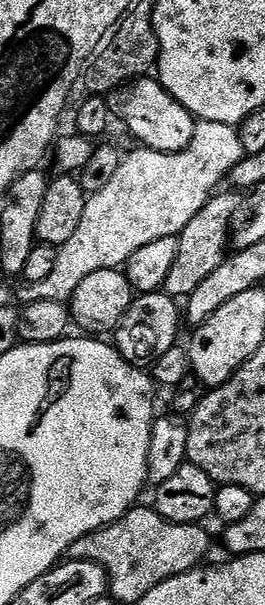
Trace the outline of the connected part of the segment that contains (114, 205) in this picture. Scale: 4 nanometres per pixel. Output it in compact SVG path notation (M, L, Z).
M197 121L191 143L178 153L160 153L144 147L137 147L134 153L126 152L119 163L119 171L115 171L107 187L86 200L83 220L75 230L75 236L67 239L67 243L63 243L57 250L55 271L51 271L51 275L47 275L43 283L20 286L20 304L27 306L36 301L72 302L75 287L79 287L79 283L83 283L87 275L95 275L95 271L121 269L131 259L131 255L139 251L139 247L144 247L146 243L155 243L155 239L176 237L183 231L183 227L187 227L187 223L191 223L191 219L195 219L195 215L199 215L199 211L203 211L210 197L218 192L217 184L224 182L229 172L245 156L240 132L232 125L210 121Z

